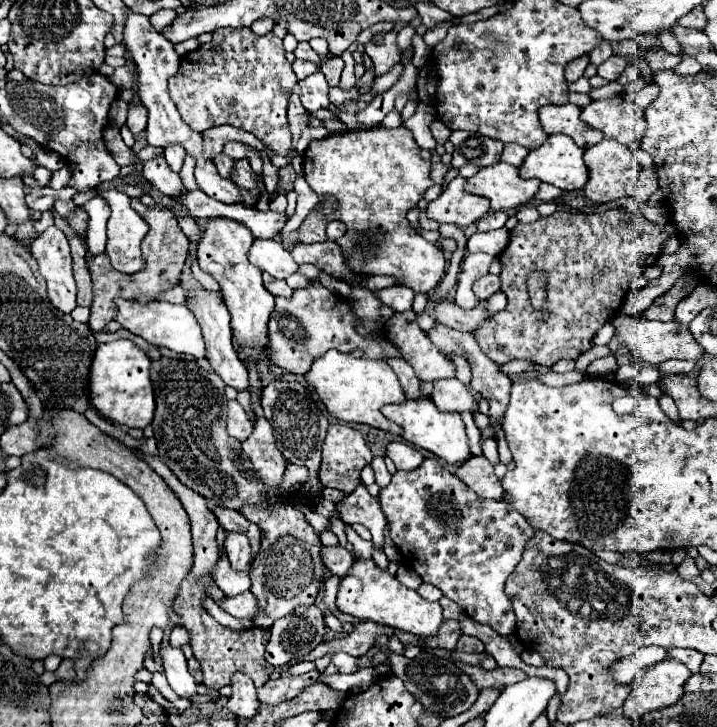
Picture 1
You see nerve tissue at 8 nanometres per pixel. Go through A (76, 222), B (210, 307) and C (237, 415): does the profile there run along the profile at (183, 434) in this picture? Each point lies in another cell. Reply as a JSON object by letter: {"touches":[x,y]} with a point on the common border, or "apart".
{"A":"apart","B":{"touches":[220,378]},"C":{"touches":[225,425]}}

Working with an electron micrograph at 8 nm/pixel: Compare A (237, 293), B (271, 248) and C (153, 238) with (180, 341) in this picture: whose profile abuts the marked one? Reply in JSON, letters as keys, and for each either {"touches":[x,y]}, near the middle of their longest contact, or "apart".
{"A":"apart","B":"apart","C":{"touches":[130,299]}}

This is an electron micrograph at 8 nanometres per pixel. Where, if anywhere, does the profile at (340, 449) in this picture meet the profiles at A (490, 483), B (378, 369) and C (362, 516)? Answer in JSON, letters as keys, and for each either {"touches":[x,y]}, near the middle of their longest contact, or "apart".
{"A":"apart","B":{"touches":[347,423]},"C":{"touches":[355,487]}}

